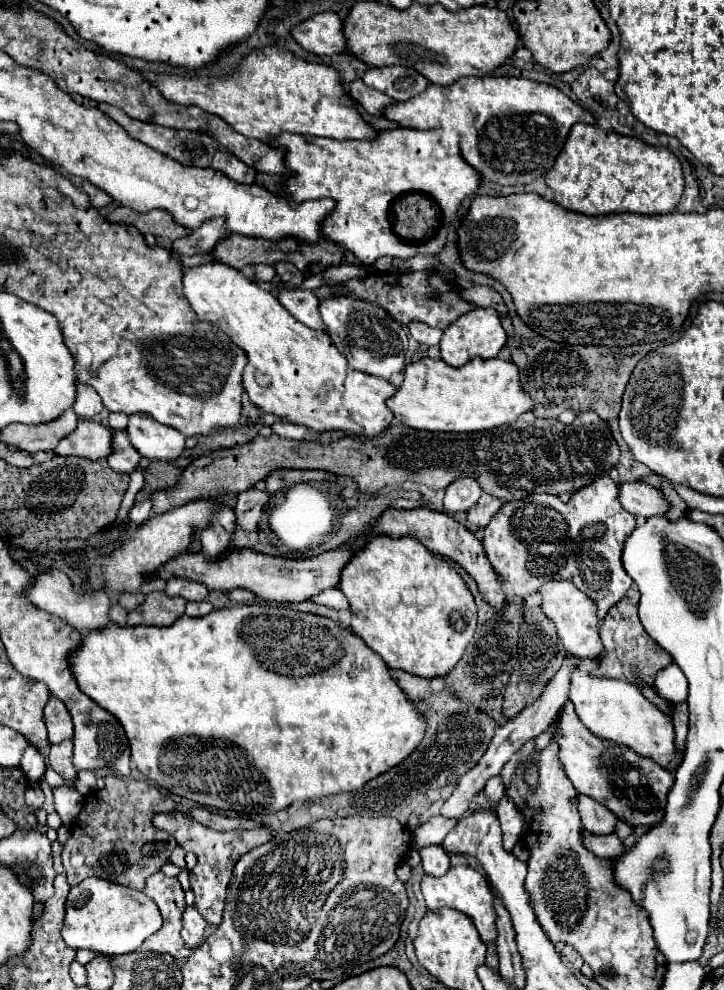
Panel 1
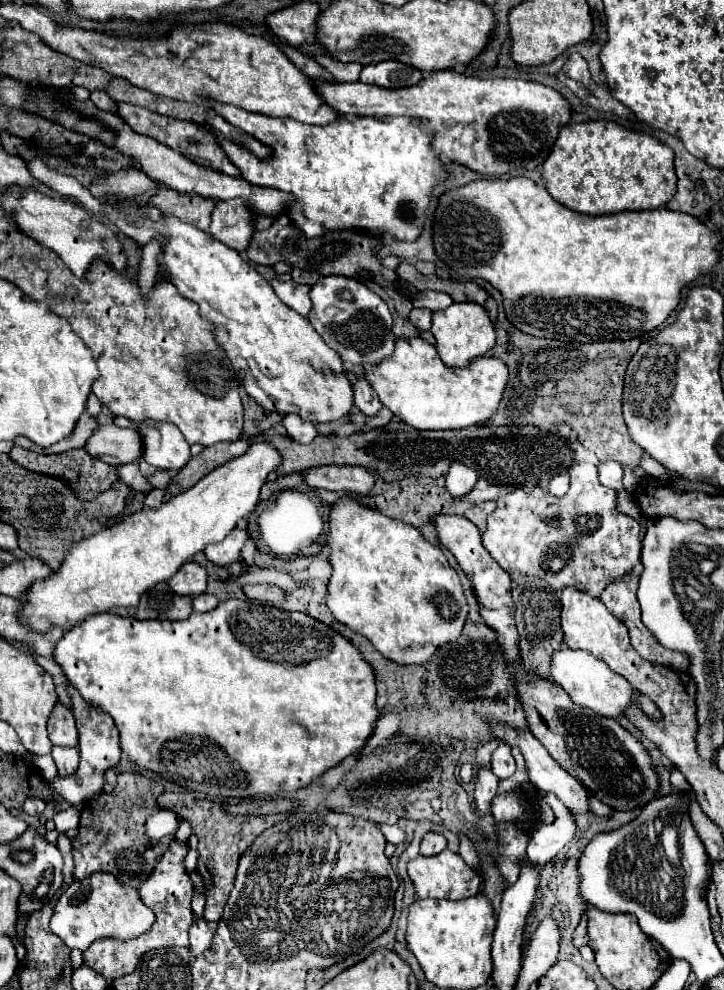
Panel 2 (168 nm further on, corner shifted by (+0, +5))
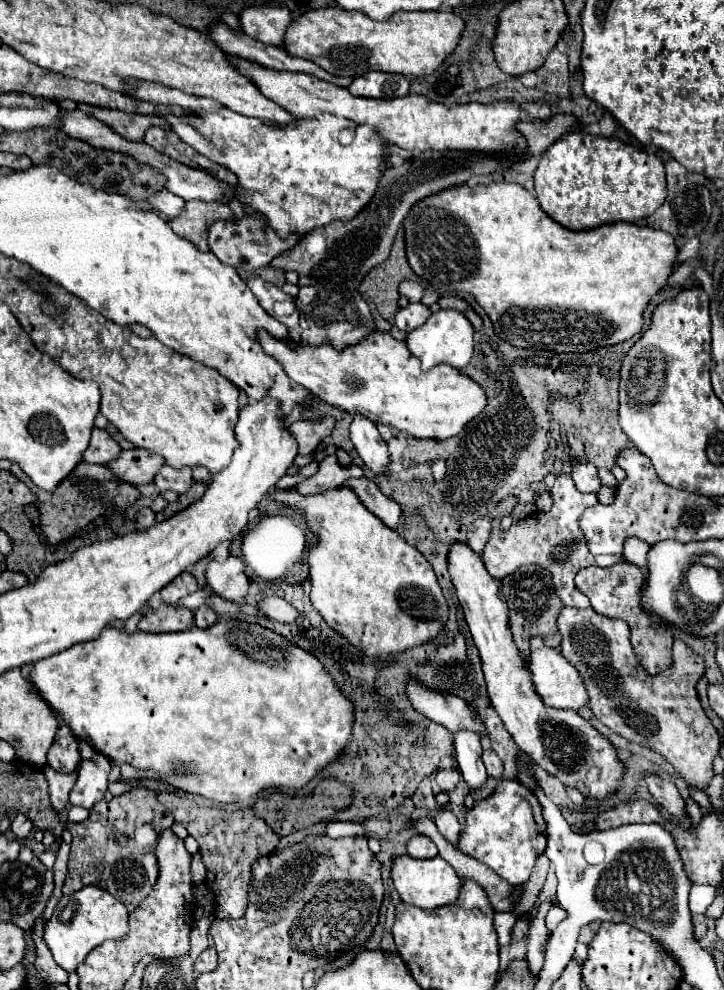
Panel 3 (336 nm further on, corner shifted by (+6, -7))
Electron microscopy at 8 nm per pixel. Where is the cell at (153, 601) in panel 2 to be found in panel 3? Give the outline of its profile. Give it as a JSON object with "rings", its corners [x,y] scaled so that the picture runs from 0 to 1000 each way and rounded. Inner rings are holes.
{"rings":[[[224,608],[218,614],[207,610],[199,612],[191,634],[196,638],[251,638],[268,632],[265,616],[254,612],[238,612]]]}

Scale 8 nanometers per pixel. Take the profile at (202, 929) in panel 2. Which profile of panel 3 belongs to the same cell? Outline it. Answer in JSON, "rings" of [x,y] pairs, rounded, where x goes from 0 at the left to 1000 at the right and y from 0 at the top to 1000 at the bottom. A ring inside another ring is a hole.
{"rings":[[[285,958],[268,972],[268,980],[271,982],[293,982],[298,978],[298,960],[296,958]]]}

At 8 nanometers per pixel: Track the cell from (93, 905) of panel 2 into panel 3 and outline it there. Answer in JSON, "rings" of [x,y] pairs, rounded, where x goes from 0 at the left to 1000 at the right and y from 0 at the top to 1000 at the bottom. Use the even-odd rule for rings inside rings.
{"rings":[[[116,895],[99,905],[86,905],[75,917],[75,923],[61,939],[61,952],[66,954],[75,970],[91,982],[105,980],[105,976],[119,968],[119,964],[138,956],[144,949],[166,949],[177,945],[177,919],[174,915],[155,907],[146,899],[135,895]]]}

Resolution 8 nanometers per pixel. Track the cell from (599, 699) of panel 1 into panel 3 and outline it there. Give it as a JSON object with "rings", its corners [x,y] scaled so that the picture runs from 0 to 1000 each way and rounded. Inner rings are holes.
{"rings":[[[735,644],[732,653],[735,653],[735,661],[732,661],[729,675],[735,679],[740,699],[749,703],[751,711],[757,711],[762,715],[785,715],[793,719],[798,719],[804,713],[812,713],[812,697],[809,697],[807,687],[801,685],[798,677],[790,671],[785,671],[771,657],[751,653],[751,648],[746,644]]]}

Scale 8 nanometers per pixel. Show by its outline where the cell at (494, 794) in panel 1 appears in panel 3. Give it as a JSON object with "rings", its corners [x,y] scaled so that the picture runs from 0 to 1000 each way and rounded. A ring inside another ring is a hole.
{"rings":[[[671,758],[666,762],[666,768],[669,768],[669,774],[674,778],[674,784],[691,788],[693,782],[696,782],[696,770],[688,766],[688,762],[682,758]]]}

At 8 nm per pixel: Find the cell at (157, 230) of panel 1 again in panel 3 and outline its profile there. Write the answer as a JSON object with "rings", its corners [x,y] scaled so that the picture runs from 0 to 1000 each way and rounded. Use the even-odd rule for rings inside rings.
{"rings":[[[265,202],[257,204],[251,216],[246,220],[232,220],[235,230],[260,240],[262,244],[268,244],[276,253],[287,253],[287,230],[296,222],[304,220],[318,220],[323,218],[318,208],[304,206],[304,204],[276,204],[276,202]]]}

